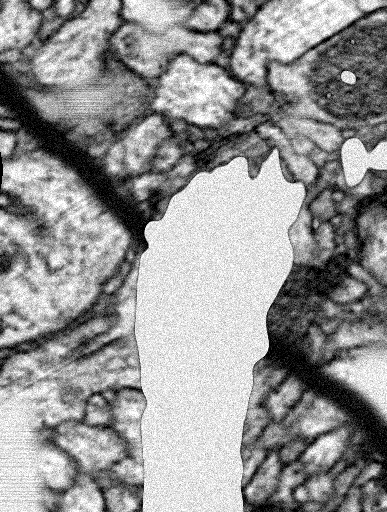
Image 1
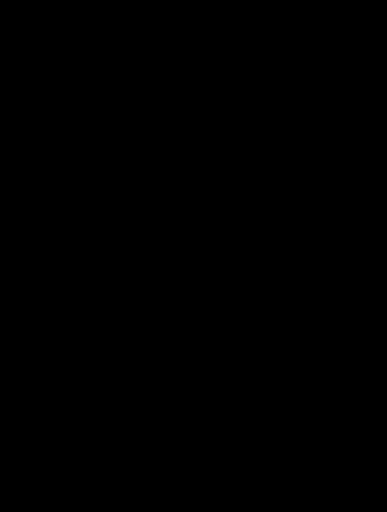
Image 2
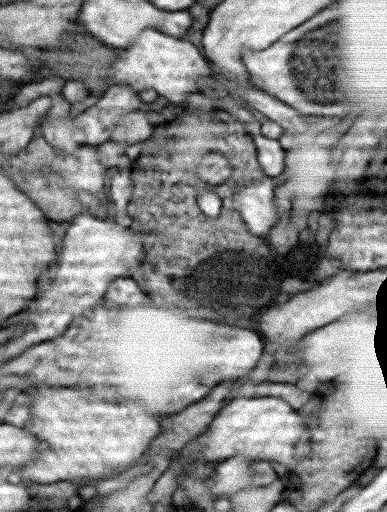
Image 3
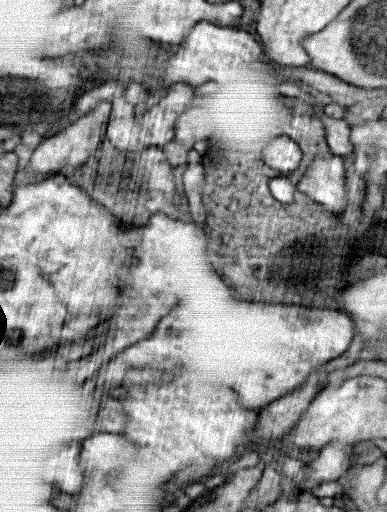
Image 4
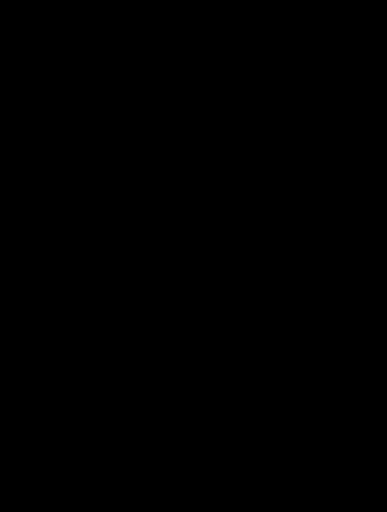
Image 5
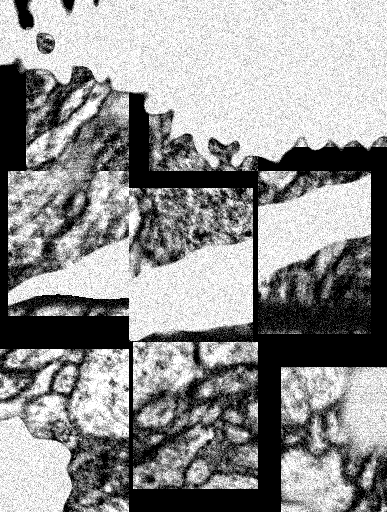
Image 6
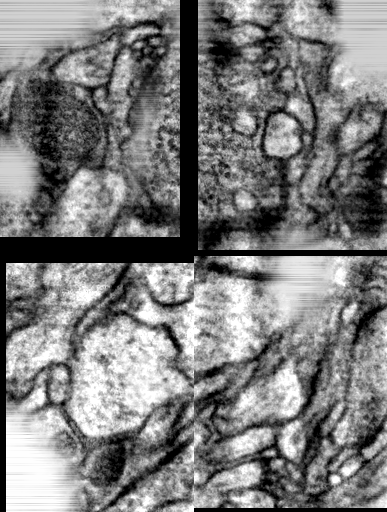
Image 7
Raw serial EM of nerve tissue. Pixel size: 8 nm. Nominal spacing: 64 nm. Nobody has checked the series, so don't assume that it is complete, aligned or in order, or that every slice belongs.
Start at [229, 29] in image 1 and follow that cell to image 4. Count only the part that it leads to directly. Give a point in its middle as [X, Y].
[251, 7]

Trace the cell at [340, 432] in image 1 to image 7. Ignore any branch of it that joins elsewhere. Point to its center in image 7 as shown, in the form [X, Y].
[257, 439]

